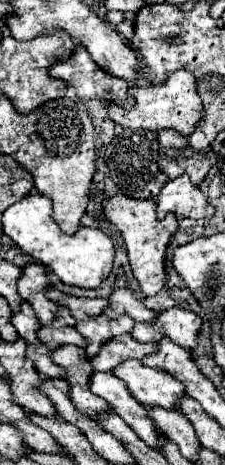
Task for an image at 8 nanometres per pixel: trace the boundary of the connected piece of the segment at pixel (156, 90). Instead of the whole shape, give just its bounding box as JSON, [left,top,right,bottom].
[109,71,203,135]

